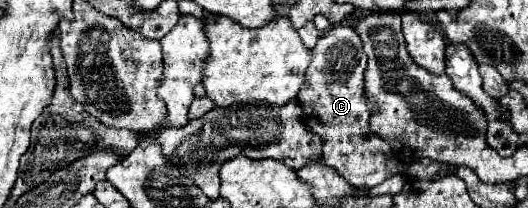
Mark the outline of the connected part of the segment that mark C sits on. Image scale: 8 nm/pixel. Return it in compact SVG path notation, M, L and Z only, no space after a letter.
M337 25L319 37L311 65L307 67L307 85L299 89L303 121L315 135L321 137L323 161L337 169L339 175L353 187L375 187L393 173L407 175L407 163L391 157L391 145L371 133L371 105L367 105L367 99L363 97L365 67L367 55L359 35L353 27Z

